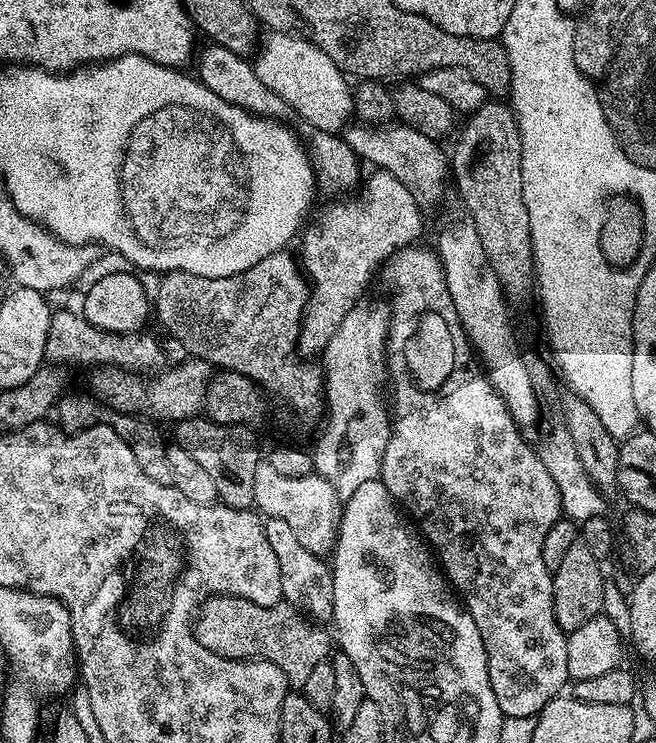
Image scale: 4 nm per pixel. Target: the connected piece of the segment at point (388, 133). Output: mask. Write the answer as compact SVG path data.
M356 122L343 133L343 137L350 150L367 163L369 160L373 169L394 174L394 178L398 178L398 182L402 182L402 186L406 186L406 190L413 192L420 201L421 209L434 207L436 196L450 188L449 153L440 149L441 141L431 140L409 125L393 122L387 126L373 126Z

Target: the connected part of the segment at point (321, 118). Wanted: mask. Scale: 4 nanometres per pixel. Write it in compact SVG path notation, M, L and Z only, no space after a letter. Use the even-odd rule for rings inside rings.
M272 32L269 37L259 45L254 60L258 78L262 78L295 115L297 112L303 123L323 132L343 133L354 116L354 92L350 84L348 88L349 77L341 72L330 54L318 50L309 40L290 32Z

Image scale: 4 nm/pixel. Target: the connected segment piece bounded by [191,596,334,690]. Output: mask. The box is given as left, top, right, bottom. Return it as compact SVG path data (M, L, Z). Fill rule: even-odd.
M244 596L208 597L200 605L191 626L197 642L210 650L210 654L218 654L227 660L255 658L270 662L286 674L289 685L296 690L306 686L314 666L329 659L333 651L333 633L324 628L327 627L309 620L292 604L258 606Z

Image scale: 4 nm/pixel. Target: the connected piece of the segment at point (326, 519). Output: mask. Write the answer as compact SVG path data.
M261 462L254 474L254 505L265 517L282 518L282 522L290 525L299 544L306 546L310 554L324 558L335 549L336 535L340 532L342 498L334 490L334 486L326 482L326 478L315 474L286 478L277 474L274 466Z

